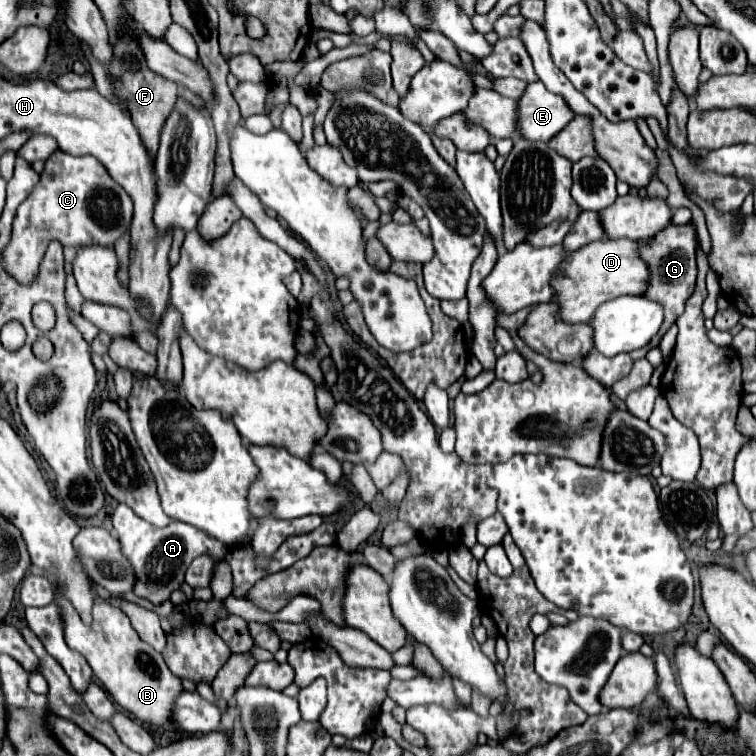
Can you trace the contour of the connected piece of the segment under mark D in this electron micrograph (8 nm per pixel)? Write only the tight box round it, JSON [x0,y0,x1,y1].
[552,239,648,323]

